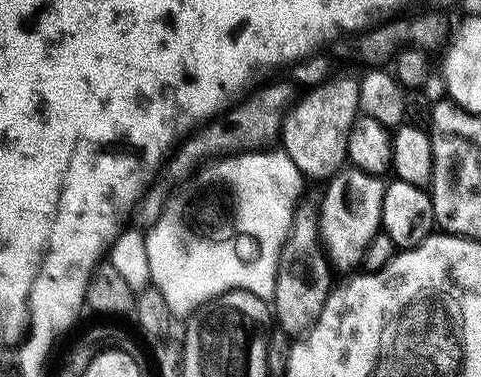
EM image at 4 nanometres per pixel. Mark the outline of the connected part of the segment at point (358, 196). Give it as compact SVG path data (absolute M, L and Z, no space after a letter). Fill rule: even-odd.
M342 168L328 181L329 188L319 200L321 236L328 248L332 265L338 271L361 266L361 257L371 240L381 230L381 191L378 175L356 168ZM352 266L355 266L352 268Z

